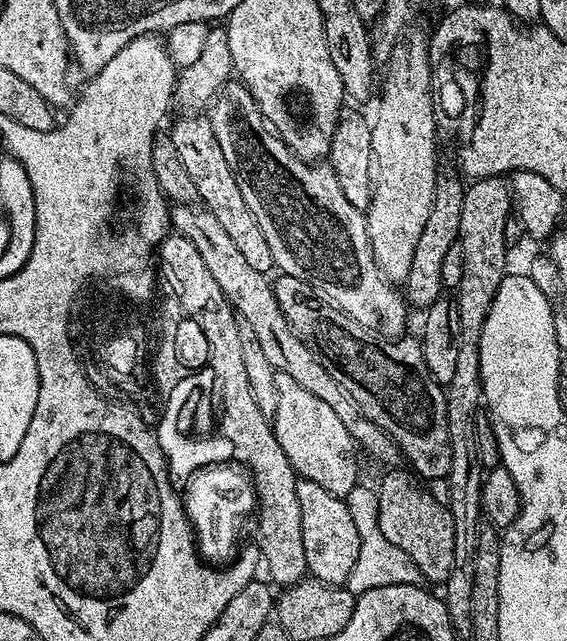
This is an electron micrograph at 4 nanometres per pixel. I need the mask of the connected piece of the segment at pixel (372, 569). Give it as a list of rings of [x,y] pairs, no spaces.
[[[358,486],[350,490],[346,497],[350,518],[354,518],[354,526],[358,529],[360,539],[360,550],[358,552],[358,562],[354,564],[354,570],[350,572],[347,582],[347,589],[353,594],[359,594],[366,590],[374,590],[383,584],[420,584],[422,577],[418,566],[394,542],[382,534],[382,526],[378,518],[378,492],[375,487],[364,488]]]

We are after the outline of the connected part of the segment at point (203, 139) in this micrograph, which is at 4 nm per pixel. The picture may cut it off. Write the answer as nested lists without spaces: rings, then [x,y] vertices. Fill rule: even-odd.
[[[200,114],[188,115],[192,116],[182,117],[172,128],[172,148],[176,151],[189,182],[204,199],[203,207],[212,212],[218,222],[222,222],[222,230],[230,234],[234,246],[238,246],[238,251],[246,257],[248,265],[254,266],[254,270],[259,272],[271,273],[274,265],[266,234],[262,234],[262,226],[258,226],[254,214],[250,214],[250,206],[246,206],[242,198],[242,190],[238,190],[238,182],[226,162],[226,154],[222,154],[222,146],[218,146],[214,138],[212,120],[203,120]]]

